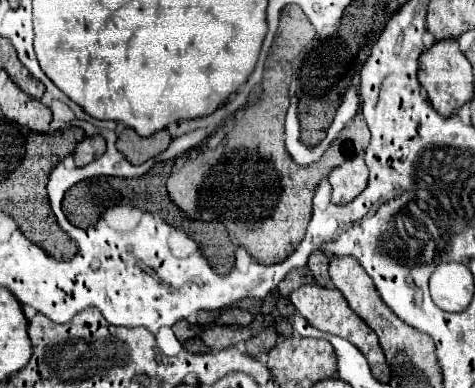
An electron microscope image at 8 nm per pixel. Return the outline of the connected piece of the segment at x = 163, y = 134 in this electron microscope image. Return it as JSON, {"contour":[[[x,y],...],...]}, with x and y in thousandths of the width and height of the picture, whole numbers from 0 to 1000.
{"contour":[[[263,330],[251,345],[246,361],[246,381],[251,392],[276,418],[276,423],[297,423],[322,402],[331,402],[335,392],[343,392],[352,376],[360,371],[360,351],[352,335],[335,335],[331,345],[301,356],[288,351],[288,340],[280,330]]]}

